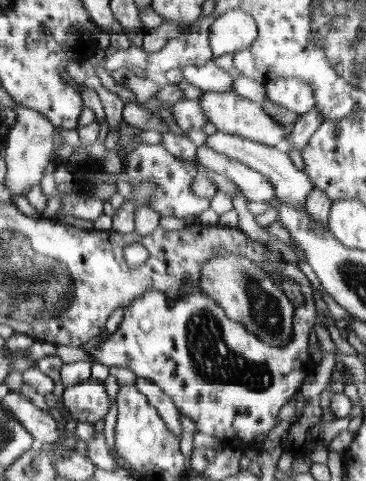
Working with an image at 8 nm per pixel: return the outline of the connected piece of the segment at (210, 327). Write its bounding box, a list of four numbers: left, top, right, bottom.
[89,259,318,458]

